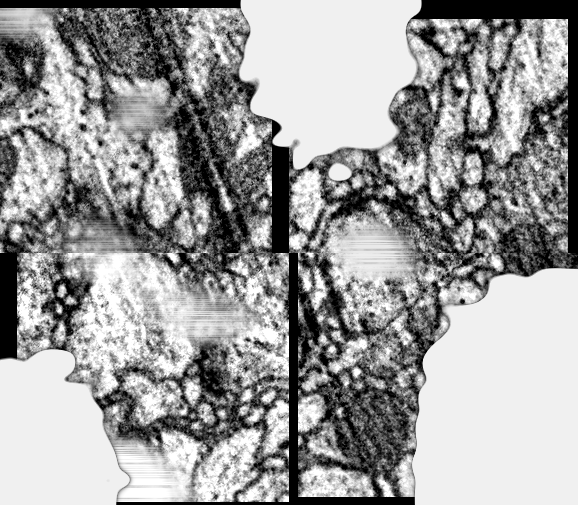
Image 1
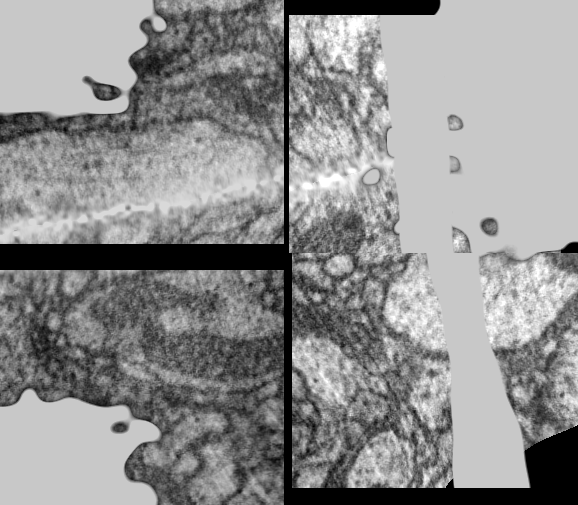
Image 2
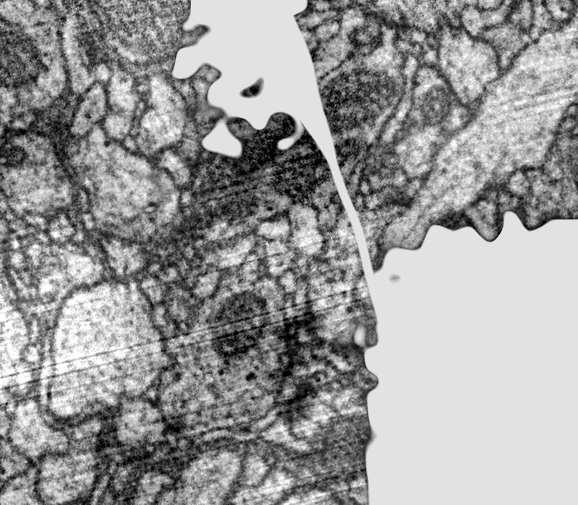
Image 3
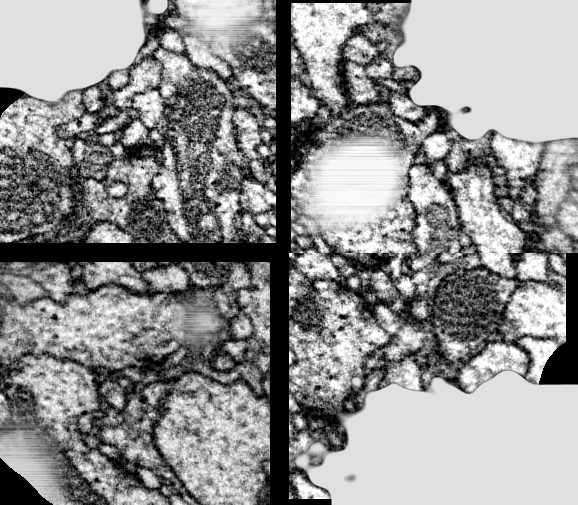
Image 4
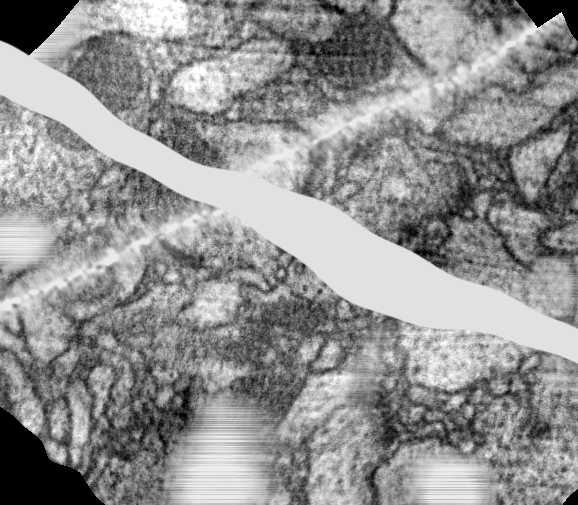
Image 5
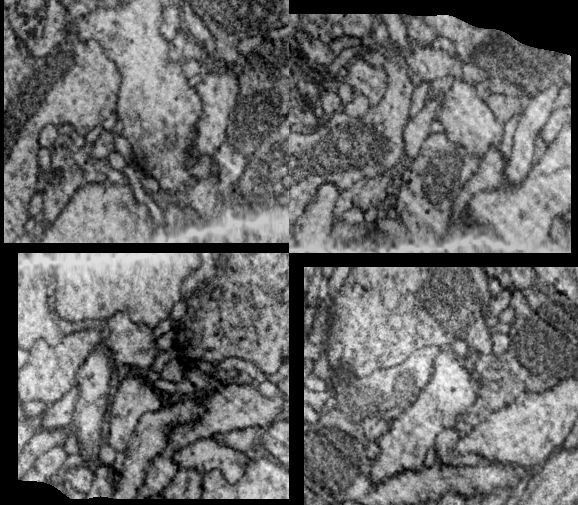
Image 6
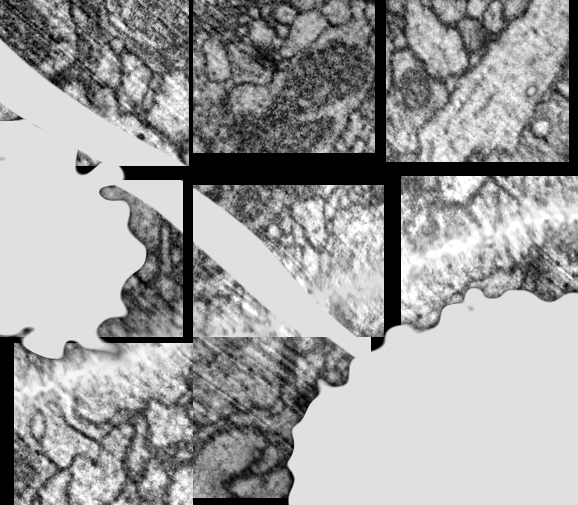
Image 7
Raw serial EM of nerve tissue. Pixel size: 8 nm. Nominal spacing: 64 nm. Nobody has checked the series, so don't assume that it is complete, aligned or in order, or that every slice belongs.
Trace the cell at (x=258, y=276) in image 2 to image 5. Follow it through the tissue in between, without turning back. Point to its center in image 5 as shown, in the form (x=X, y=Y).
(x=213, y=301)

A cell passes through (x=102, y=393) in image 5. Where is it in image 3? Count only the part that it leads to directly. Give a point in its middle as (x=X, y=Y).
(x=297, y=154)

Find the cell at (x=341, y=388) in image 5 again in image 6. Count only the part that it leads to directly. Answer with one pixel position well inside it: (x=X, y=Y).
(x=219, y=92)

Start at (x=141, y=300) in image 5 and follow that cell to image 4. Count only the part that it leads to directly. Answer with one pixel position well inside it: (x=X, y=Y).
(x=246, y=124)

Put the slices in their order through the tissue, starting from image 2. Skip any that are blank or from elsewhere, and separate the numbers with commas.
2, 3, 7, 4, 6, 1, 5

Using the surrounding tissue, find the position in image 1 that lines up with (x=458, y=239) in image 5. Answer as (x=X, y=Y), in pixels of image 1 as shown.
(x=184, y=340)

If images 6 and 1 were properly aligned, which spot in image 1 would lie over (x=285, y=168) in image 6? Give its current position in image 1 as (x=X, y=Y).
(x=250, y=187)

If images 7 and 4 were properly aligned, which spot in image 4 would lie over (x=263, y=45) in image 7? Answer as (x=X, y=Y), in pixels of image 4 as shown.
(x=129, y=144)

